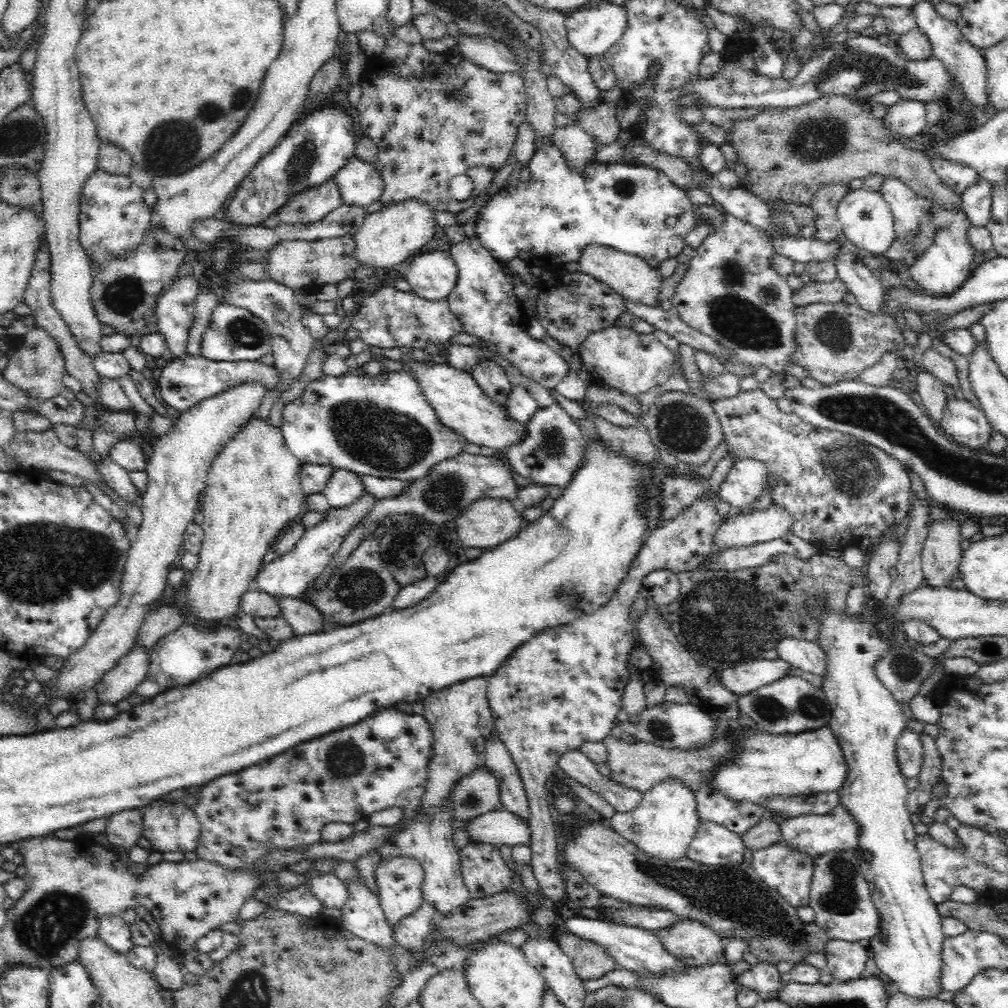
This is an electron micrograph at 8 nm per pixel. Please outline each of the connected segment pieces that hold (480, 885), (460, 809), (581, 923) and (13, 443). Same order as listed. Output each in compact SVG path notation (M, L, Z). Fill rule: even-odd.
M469 843L461 850L463 864L461 871L464 883L470 892L471 899L480 899L494 894L506 892L511 885L515 885L515 874L508 868L506 862L496 847L485 843Z
M485 767L460 780L452 792L455 821L468 821L494 811L501 802L497 778Z
M581 916L568 918L565 920L564 926L568 931L576 933L578 936L596 941L616 960L620 969L628 969L638 974L659 973L664 972L666 969L674 969L674 971L676 969L688 969L688 966L664 951L664 947L655 935L655 931L642 930L632 926L620 926L604 920Z
M53 429L46 430L46 432L27 433L15 431L14 436L10 439L10 452L20 465L24 466L27 471L38 470L44 468L46 470L54 470L60 472L70 472L75 476L80 476L96 486L104 486L98 470L90 456L82 456L76 449L64 446L60 439L57 438Z

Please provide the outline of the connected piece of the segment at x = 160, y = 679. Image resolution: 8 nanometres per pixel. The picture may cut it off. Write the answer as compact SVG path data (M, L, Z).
M184 624L154 644L154 648L148 653L148 672L144 680L134 688L134 692L139 696L152 698L172 688L204 680L218 668L233 664L233 654L247 637L244 631L228 626L200 629Z

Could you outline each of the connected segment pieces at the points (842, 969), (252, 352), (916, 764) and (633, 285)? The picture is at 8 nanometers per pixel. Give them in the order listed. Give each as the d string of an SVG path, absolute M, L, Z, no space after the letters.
M828 939L823 953L828 961L827 970L834 980L840 982L860 978L870 955L868 949L862 948L858 942L848 942L842 939Z
M219 302L213 310L210 324L203 335L203 358L216 362L240 363L243 361L258 362L259 359L271 354L272 336L268 325L260 317L248 309Z
M905 728L896 739L895 755L902 778L919 778L923 765L923 744L921 735Z
M590 243L584 245L578 252L577 263L580 272L602 281L623 299L659 306L656 302L656 295L662 278L657 269L650 266L643 258L616 250L608 245Z

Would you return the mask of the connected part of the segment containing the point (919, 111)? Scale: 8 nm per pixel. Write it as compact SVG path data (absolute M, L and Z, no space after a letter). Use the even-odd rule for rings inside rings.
M900 99L887 106L886 110L882 121L888 127L891 137L898 135L898 138L910 138L921 134L928 127L924 101Z

